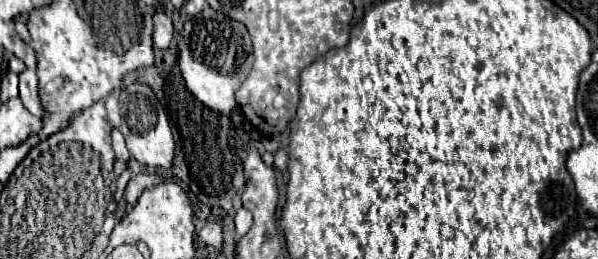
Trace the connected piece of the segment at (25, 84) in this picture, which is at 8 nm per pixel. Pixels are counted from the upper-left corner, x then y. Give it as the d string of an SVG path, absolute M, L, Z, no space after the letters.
M19 78L19 96L21 96L21 102L23 106L39 116L39 118L45 118L47 116L47 110L39 98L39 88L37 88L37 78Z

